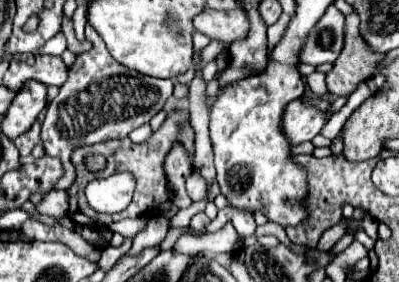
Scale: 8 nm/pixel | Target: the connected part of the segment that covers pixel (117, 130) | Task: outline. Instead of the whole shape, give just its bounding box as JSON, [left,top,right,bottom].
[40,24,173,190]

